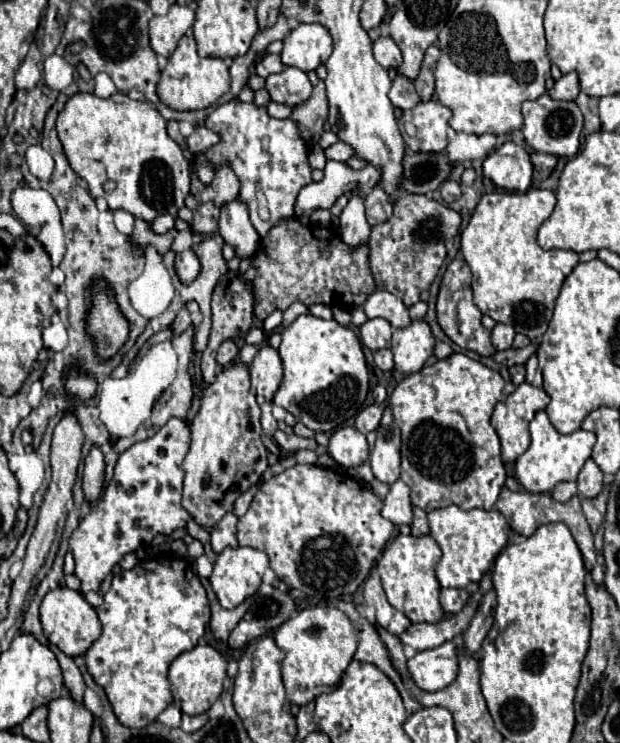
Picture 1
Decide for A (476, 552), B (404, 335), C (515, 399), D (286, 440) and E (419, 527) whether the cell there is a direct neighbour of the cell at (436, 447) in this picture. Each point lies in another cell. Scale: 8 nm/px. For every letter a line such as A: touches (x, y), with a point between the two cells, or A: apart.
A: touches (461, 509)
B: touches (414, 372)
C: touches (496, 432)
D: apart
E: touches (420, 507)

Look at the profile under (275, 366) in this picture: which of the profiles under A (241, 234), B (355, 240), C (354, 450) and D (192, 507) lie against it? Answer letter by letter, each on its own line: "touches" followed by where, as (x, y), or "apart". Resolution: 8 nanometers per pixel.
A: apart
B: apart
C: apart
D: touches (249, 380)

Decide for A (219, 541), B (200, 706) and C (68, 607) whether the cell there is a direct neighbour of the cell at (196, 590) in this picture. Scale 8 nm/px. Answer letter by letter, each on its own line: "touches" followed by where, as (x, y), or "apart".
A: apart
B: touches (168, 668)
C: touches (100, 632)

